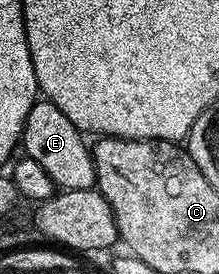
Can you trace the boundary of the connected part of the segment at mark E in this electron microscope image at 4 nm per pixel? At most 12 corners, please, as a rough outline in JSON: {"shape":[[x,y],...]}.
{"shape":[[47,100],[22,150],[61,191],[90,190],[96,169],[79,125]]}

